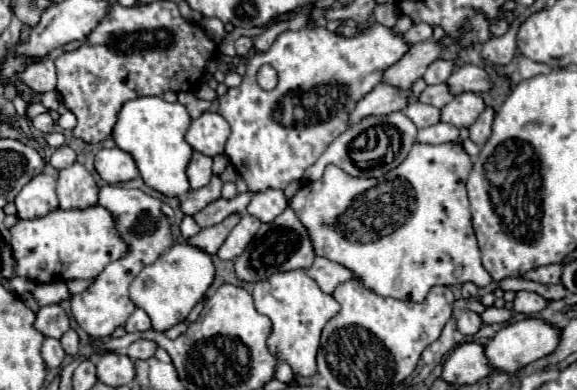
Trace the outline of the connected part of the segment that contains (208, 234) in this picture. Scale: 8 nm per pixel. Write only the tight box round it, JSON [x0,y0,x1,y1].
[187,214,241,256]

